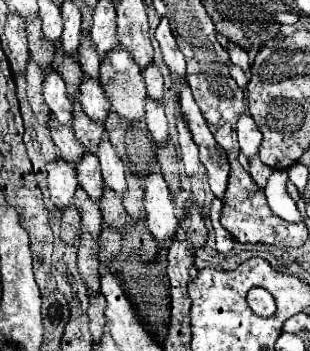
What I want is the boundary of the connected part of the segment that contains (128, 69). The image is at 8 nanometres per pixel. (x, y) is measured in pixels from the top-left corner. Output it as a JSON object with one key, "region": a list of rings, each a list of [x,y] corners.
{"region":[[[122,48],[104,56],[100,66],[100,86],[116,112],[128,124],[140,124],[146,118],[146,86],[142,70]]]}

